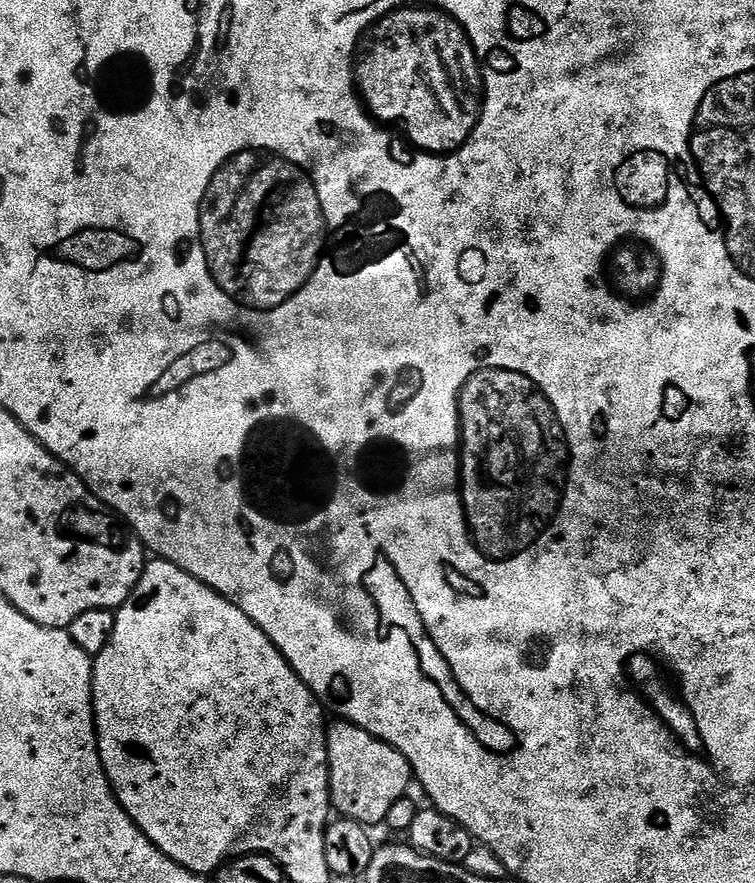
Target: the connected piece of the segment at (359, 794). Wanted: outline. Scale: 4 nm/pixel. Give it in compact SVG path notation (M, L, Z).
M337 719L335 723L327 725L328 789L332 791L332 808L340 811L337 813L345 820L356 820L365 826L383 825L386 814L390 814L390 806L409 795L408 787L413 787L414 784L412 767L397 748L374 738L374 734L349 724L346 720Z

